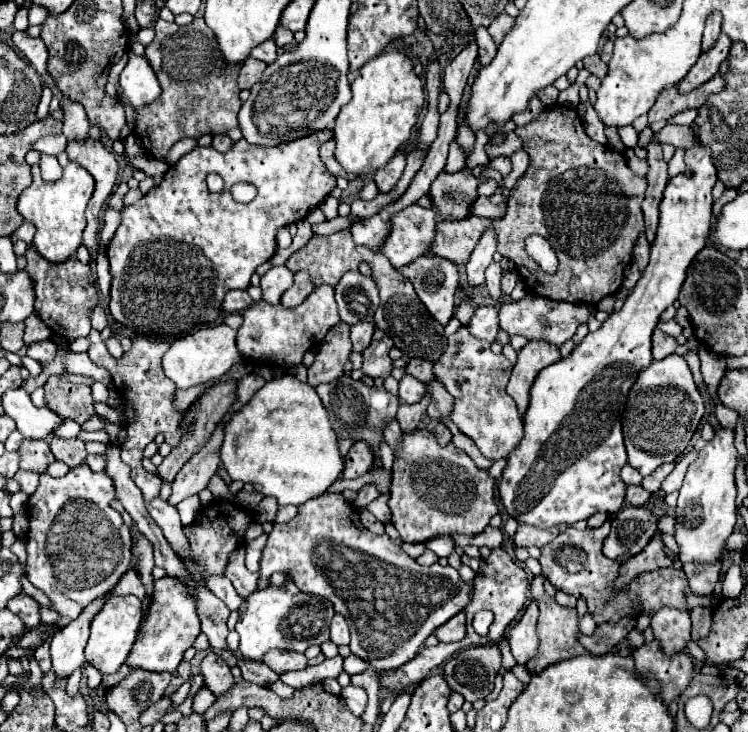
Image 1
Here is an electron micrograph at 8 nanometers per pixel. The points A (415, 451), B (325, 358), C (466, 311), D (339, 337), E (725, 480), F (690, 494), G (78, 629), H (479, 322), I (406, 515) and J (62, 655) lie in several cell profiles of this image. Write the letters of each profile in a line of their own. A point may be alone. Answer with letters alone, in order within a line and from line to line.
A I
B D
C
E F
G J
H

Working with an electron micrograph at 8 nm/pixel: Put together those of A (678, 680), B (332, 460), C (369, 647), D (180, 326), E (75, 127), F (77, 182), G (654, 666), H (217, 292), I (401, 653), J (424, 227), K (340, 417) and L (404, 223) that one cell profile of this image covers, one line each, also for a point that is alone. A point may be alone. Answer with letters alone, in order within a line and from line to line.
A G
B
C I
D H
E
F
J L
K

